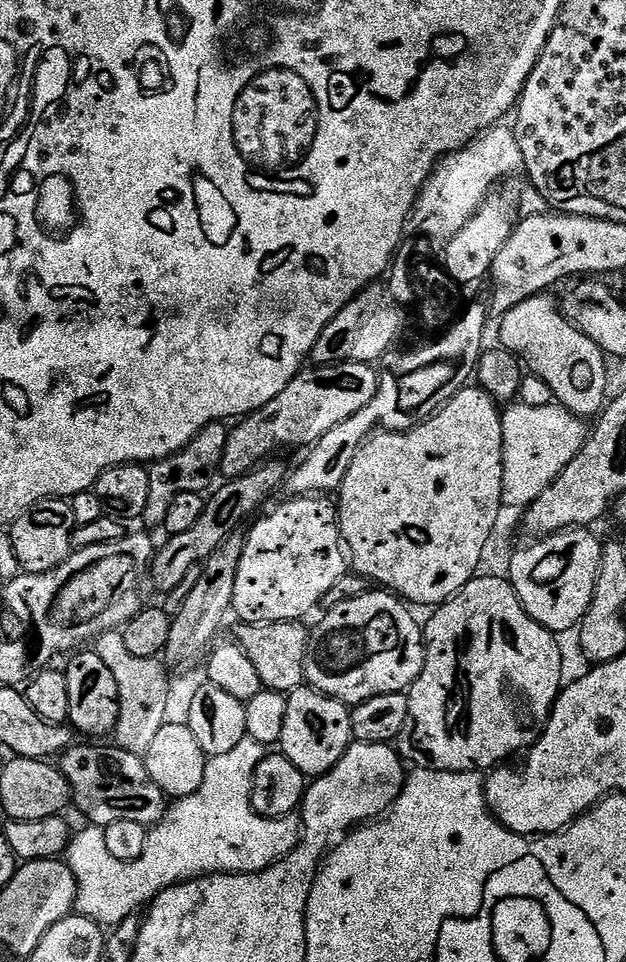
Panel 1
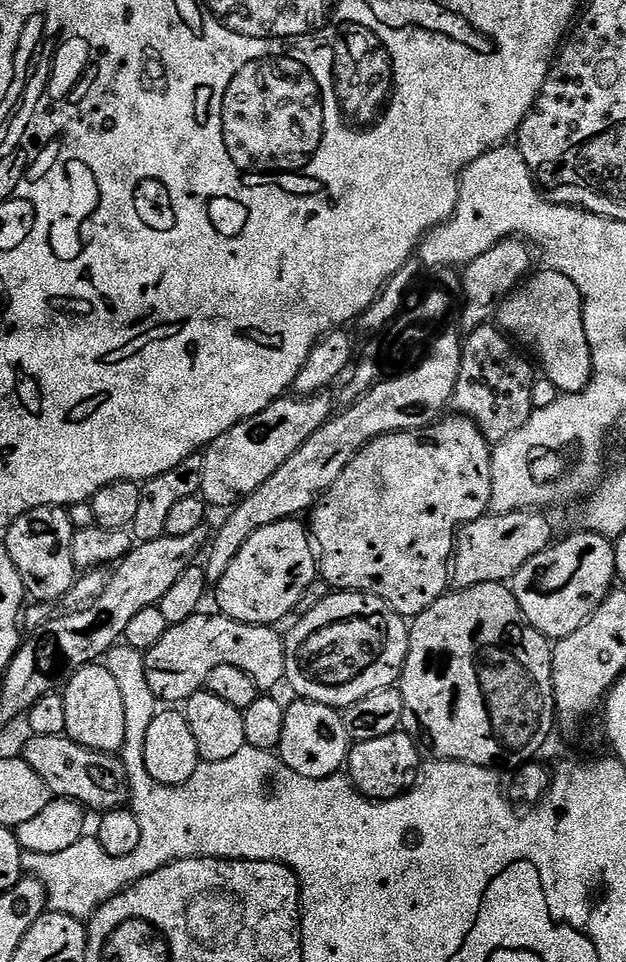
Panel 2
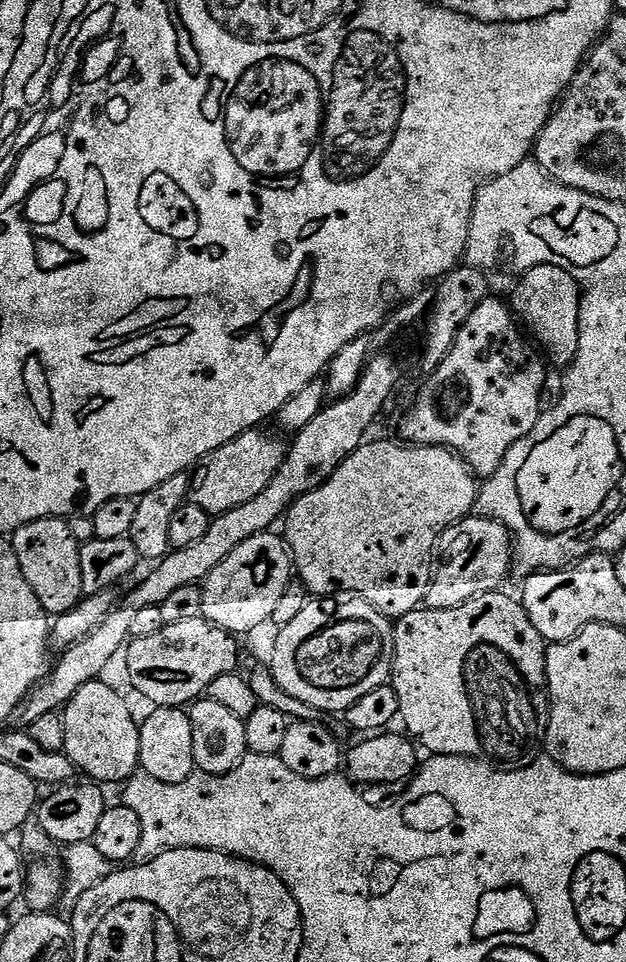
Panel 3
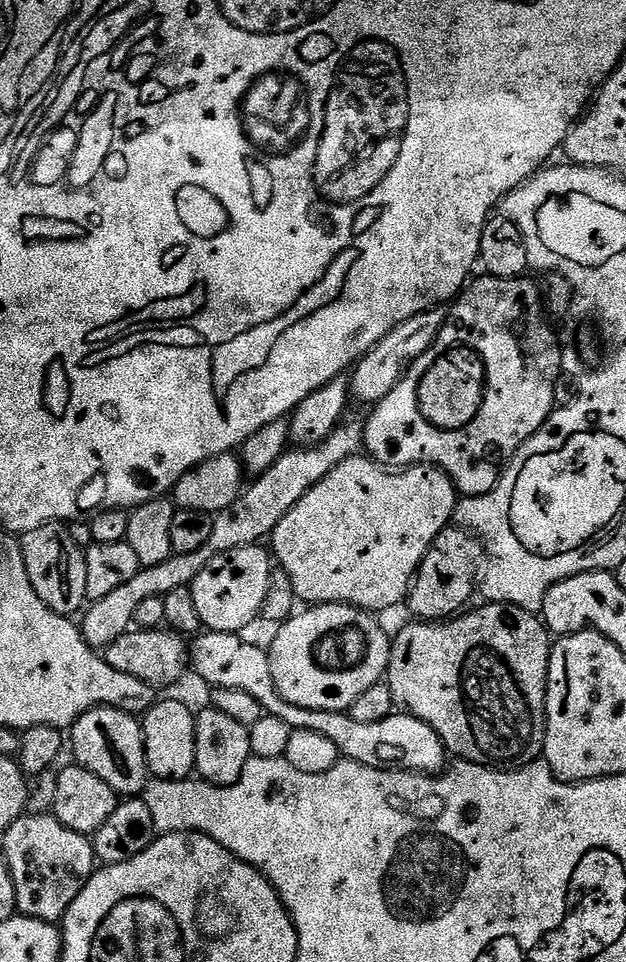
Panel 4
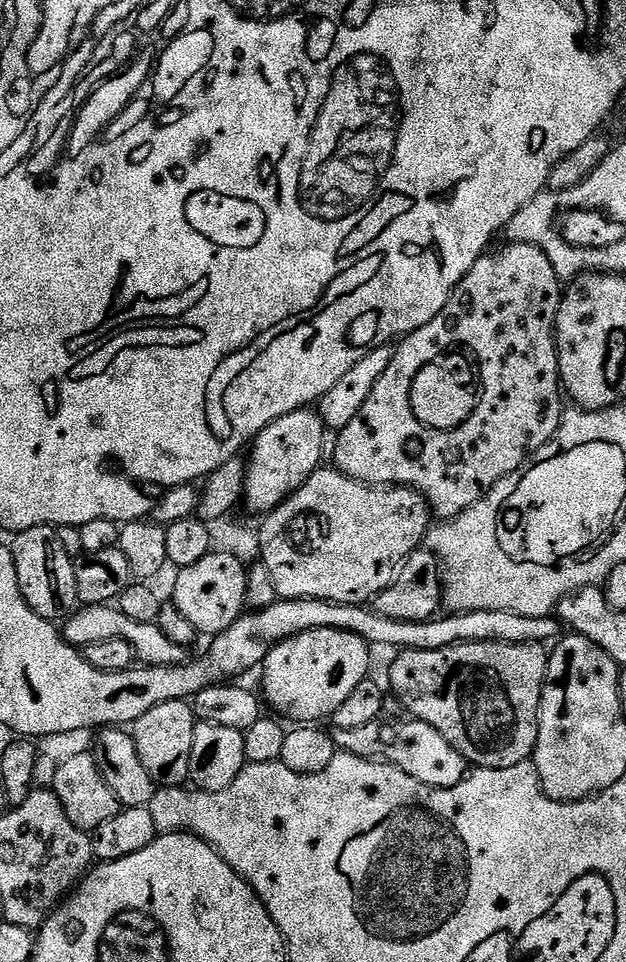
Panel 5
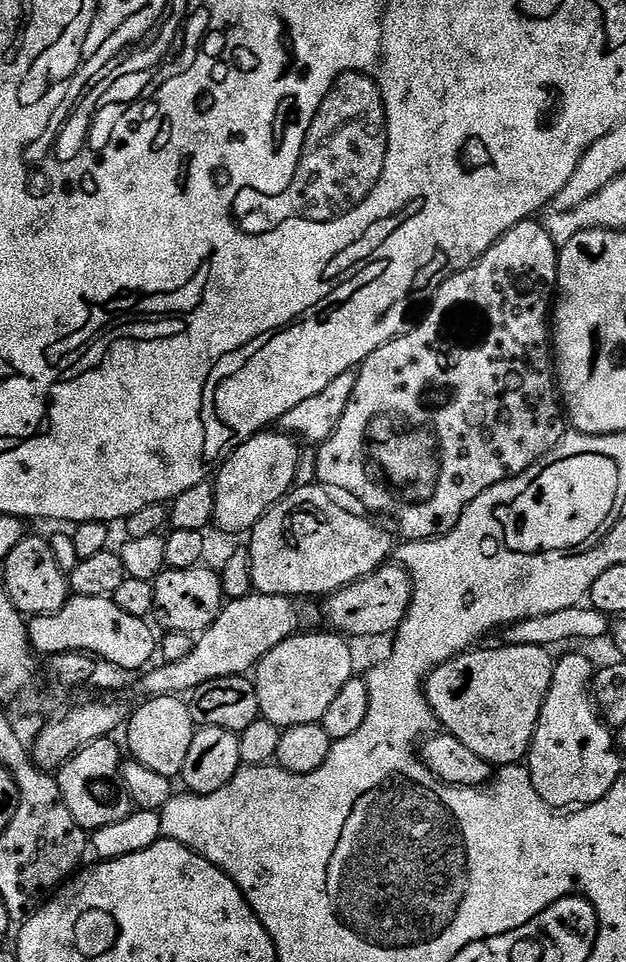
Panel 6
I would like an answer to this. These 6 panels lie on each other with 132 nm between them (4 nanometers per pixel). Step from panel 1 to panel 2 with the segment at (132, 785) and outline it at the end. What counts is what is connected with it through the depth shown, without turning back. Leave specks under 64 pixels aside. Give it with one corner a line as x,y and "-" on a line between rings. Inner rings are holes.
67,734
62,736
29,735
27,739
22,758
42,778
42,782
46,782
49,793
53,797
73,800
84,805
88,810
92,808
111,810
129,803
128,774
123,759
119,755
90,750
74,742

